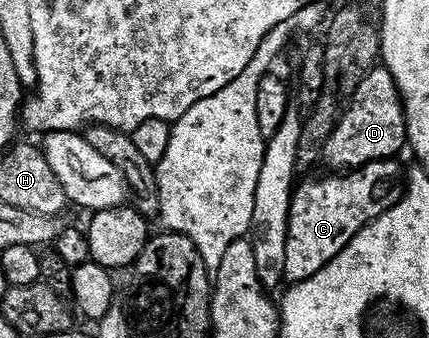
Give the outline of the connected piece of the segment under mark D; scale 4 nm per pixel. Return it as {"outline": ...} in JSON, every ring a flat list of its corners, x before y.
{"outline":[[378,65,367,73,367,77,359,85,353,95,353,102,349,104,345,116,337,122,336,127,328,132,329,140,325,143,325,163,337,173,357,171,369,163,380,163,382,159,393,159,407,147,405,138,405,111,401,105,401,95,397,92,395,81,384,65]]}

